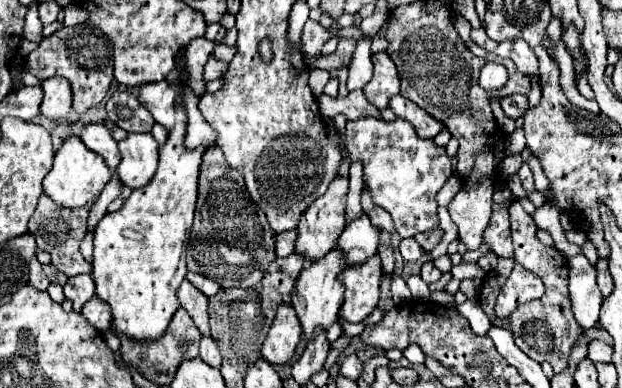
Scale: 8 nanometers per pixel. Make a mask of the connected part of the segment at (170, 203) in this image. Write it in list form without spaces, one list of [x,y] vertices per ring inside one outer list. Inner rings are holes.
[[[179,98],[175,104],[175,126],[167,142],[159,146],[159,166],[151,184],[133,190],[117,212],[105,214],[93,234],[97,296],[111,306],[115,330],[139,340],[159,338],[181,306],[177,288],[187,274],[185,240],[193,226],[199,166],[205,152],[203,146],[199,150],[185,148],[185,128],[187,114]],[[127,237],[139,242],[129,242]]]

